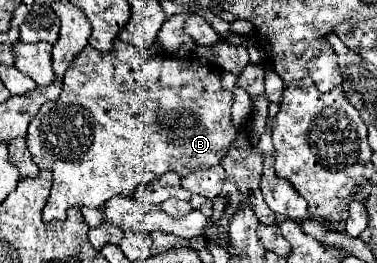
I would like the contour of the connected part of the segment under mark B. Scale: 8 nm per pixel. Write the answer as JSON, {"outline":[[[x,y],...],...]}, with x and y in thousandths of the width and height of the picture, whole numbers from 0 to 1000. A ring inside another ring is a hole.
{"outline":[[[316,148],[281,205],[228,175],[175,266],[159,373],[122,388],[74,479],[69,555],[90,624],[138,662],[138,722],[111,837],[138,844],[170,829],[186,783],[265,791],[297,745],[355,745],[371,707],[398,700],[440,654],[493,669],[515,646],[578,631],[610,532],[626,517],[615,380],[621,357],[589,335],[589,274],[578,259],[536,251],[509,266],[472,221],[419,213],[403,190],[377,190]]]}

